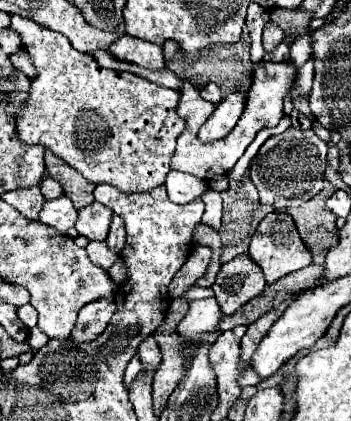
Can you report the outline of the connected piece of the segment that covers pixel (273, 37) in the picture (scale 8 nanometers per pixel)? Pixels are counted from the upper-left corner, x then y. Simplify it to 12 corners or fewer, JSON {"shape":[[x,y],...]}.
{"shape":[[268,21],[262,35],[264,49],[282,41],[284,33],[276,23]]}

